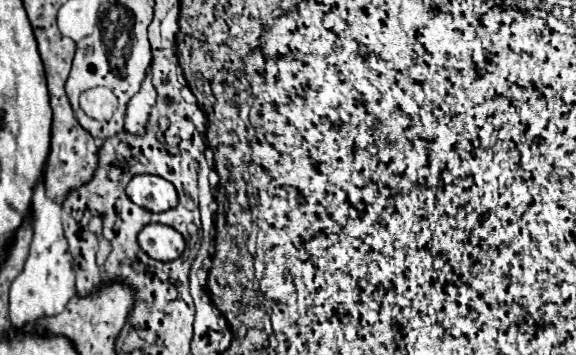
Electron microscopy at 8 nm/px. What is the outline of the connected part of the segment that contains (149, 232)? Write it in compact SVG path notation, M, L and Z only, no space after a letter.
M148 223L138 233L138 243L144 253L158 261L174 261L182 255L186 247L184 237L170 225L162 223Z

